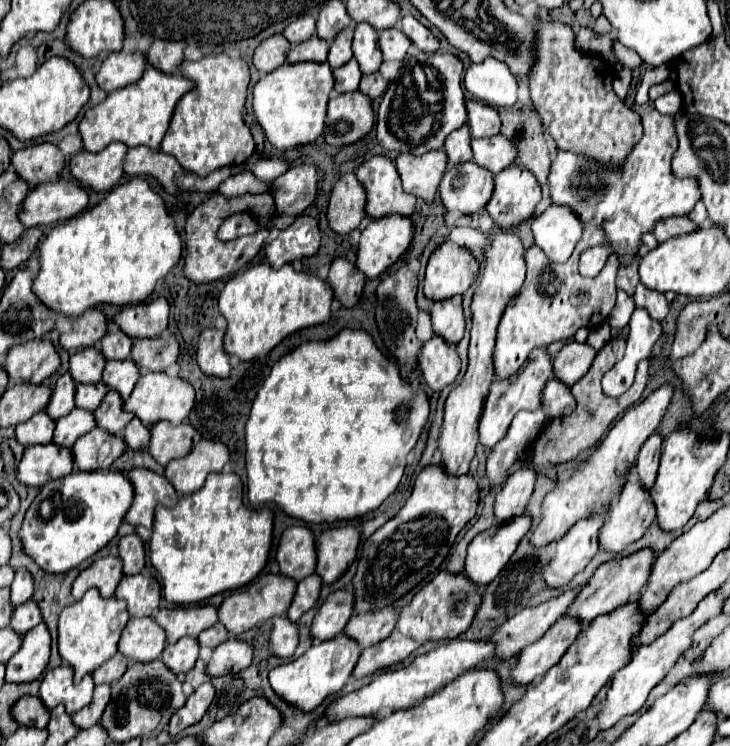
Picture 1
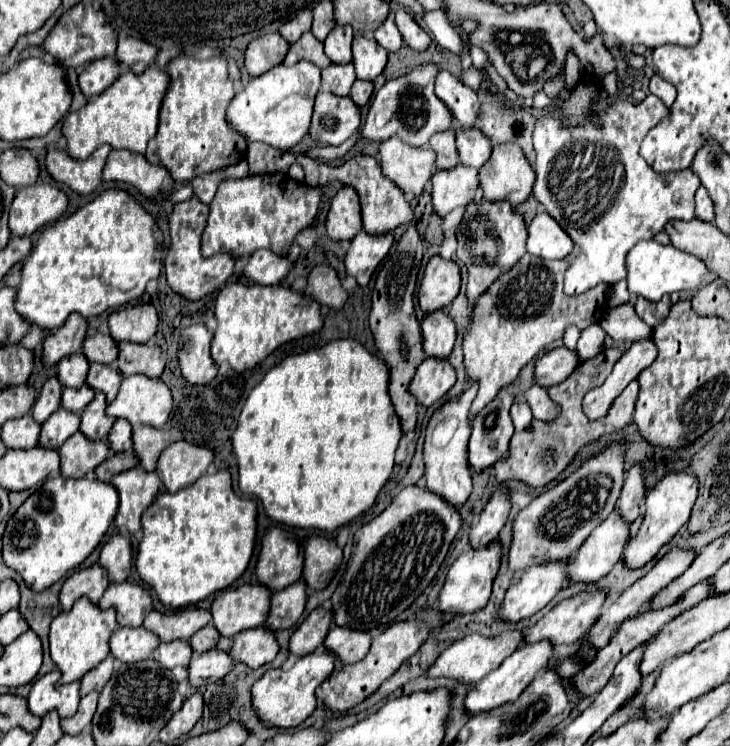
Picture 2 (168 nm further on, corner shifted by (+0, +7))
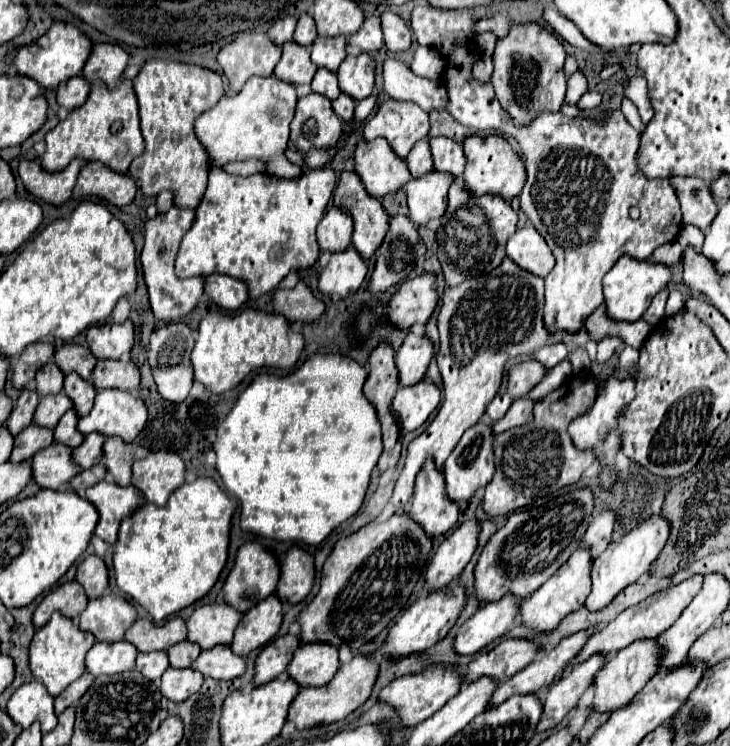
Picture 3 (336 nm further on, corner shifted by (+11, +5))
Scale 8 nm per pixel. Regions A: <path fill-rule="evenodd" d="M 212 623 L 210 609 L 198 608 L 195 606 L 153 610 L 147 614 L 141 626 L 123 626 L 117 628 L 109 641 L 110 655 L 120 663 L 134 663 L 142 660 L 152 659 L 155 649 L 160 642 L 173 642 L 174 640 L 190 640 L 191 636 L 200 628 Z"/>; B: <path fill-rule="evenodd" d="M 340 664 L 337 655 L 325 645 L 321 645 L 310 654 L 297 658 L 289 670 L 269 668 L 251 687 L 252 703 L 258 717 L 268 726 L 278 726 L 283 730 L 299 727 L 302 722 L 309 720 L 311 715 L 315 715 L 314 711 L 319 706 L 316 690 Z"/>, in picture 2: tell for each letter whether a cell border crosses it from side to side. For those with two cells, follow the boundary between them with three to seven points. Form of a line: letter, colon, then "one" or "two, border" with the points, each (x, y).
A: two, border (142, 626), (152, 631), (160, 641)
B: one

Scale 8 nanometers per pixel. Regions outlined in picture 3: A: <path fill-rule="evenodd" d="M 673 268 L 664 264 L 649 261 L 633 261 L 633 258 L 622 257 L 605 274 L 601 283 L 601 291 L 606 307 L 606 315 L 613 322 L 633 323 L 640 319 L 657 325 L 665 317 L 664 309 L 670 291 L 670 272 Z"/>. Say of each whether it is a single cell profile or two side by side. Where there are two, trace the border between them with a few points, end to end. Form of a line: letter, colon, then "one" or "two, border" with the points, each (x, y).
A: two, border (669, 286), (663, 287), (653, 296), (643, 312), (642, 318)

